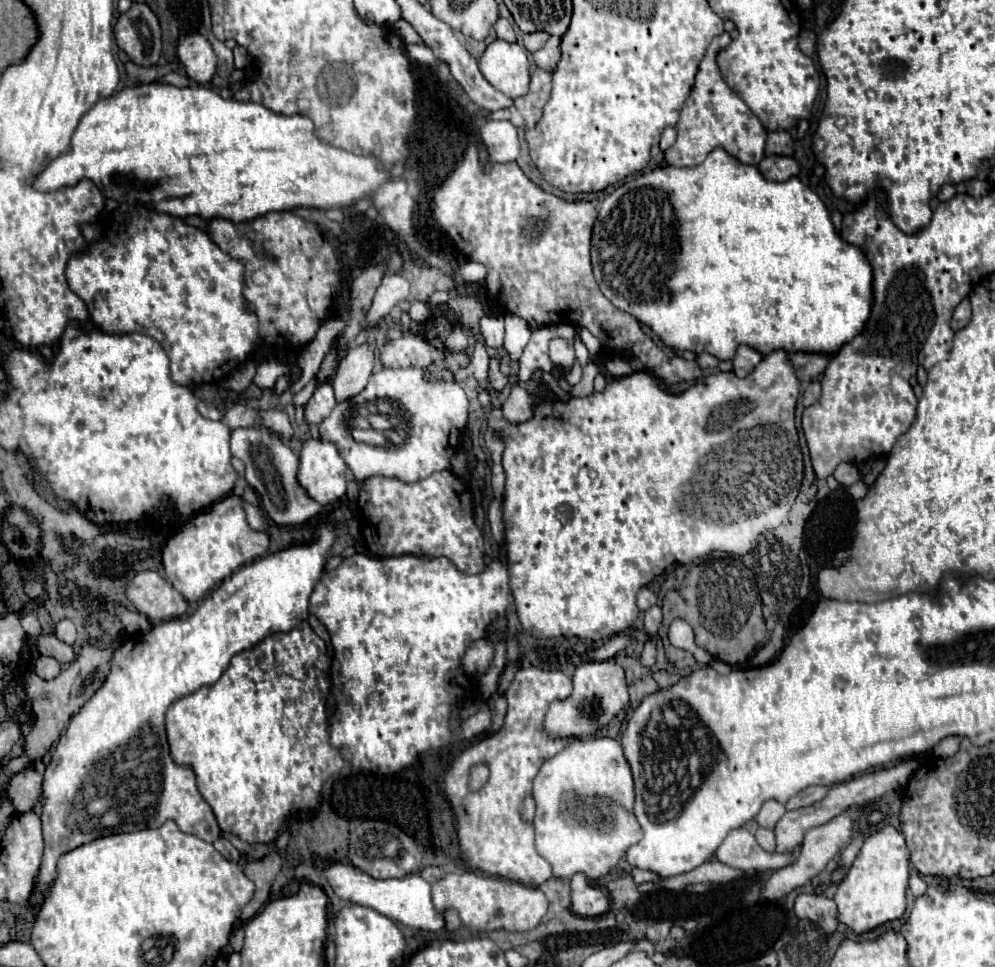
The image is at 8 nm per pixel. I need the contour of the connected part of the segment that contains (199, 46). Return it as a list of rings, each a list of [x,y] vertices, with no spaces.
[[[188,35],[178,41],[178,59],[184,63],[186,73],[196,83],[210,83],[216,73],[216,55],[202,35]]]

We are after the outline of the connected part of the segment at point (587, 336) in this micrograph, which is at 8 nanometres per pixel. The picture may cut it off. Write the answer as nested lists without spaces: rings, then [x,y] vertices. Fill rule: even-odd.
[[[582,329],[582,331],[580,331],[580,337],[582,337],[586,349],[590,351],[590,355],[596,355],[596,353],[600,351],[600,341],[598,341],[598,337],[594,337],[588,329]]]

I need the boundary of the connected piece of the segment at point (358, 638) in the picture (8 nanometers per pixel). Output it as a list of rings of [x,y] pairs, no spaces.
[[[352,555],[346,557],[340,567],[336,567],[334,571],[324,573],[324,577],[320,579],[320,583],[316,585],[312,597],[310,597],[310,613],[316,615],[320,619],[320,623],[328,629],[330,633],[330,641],[334,647],[334,667],[332,667],[332,697],[328,701],[328,705],[336,707],[334,717],[330,721],[330,741],[332,745],[342,753],[342,757],[346,761],[350,761],[356,767],[368,769],[368,771],[376,771],[382,775],[390,775],[390,773],[398,773],[400,769],[408,767],[414,763],[414,759],[428,751],[428,749],[440,749],[444,745],[448,745],[452,741],[452,733],[450,733],[450,709],[452,709],[452,699],[464,695],[468,691],[468,687],[472,685],[460,685],[462,683],[462,669],[460,669],[460,659],[466,651],[466,647],[472,641],[478,641],[484,637],[486,625],[500,613],[504,613],[504,609],[508,607],[508,597],[510,597],[510,589],[508,589],[508,571],[500,561],[488,563],[486,571],[480,575],[464,575],[458,569],[454,569],[454,565],[446,559],[428,559],[428,557],[416,557],[416,555],[400,555],[400,557],[384,557],[384,559],[376,559],[376,557],[368,557],[368,555]]]

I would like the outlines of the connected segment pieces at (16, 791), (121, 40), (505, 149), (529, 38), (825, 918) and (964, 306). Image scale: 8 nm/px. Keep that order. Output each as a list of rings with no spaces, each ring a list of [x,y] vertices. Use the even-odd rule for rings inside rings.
[[[34,769],[18,773],[10,781],[10,797],[12,797],[18,813],[32,811],[32,807],[44,799],[42,783],[44,783],[44,775],[40,775]]]
[[[134,3],[114,25],[118,47],[140,67],[152,67],[162,53],[160,25],[156,15],[144,3]]]
[[[488,121],[484,127],[480,127],[478,135],[488,149],[492,163],[508,163],[516,159],[520,143],[516,127],[510,121]]]
[[[544,31],[528,33],[528,35],[524,35],[524,47],[526,47],[530,53],[534,53],[534,51],[538,51],[548,39],[550,39],[550,35],[544,33]]]
[[[798,895],[794,903],[796,915],[800,919],[808,919],[812,923],[818,923],[826,935],[834,935],[838,929],[838,909],[836,903],[822,895]]]
[[[964,297],[962,301],[960,301],[960,305],[956,307],[956,311],[954,311],[954,315],[952,315],[952,329],[954,331],[960,331],[960,329],[964,329],[966,325],[968,325],[968,321],[970,321],[970,299],[968,297]]]

